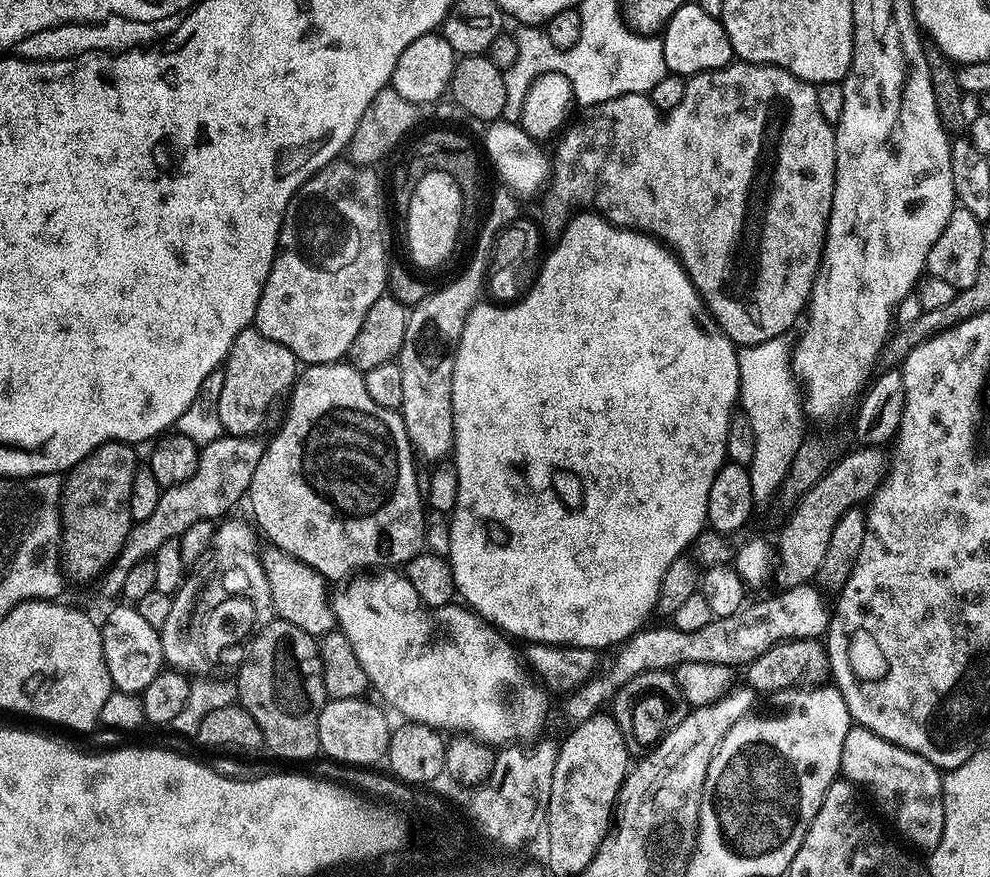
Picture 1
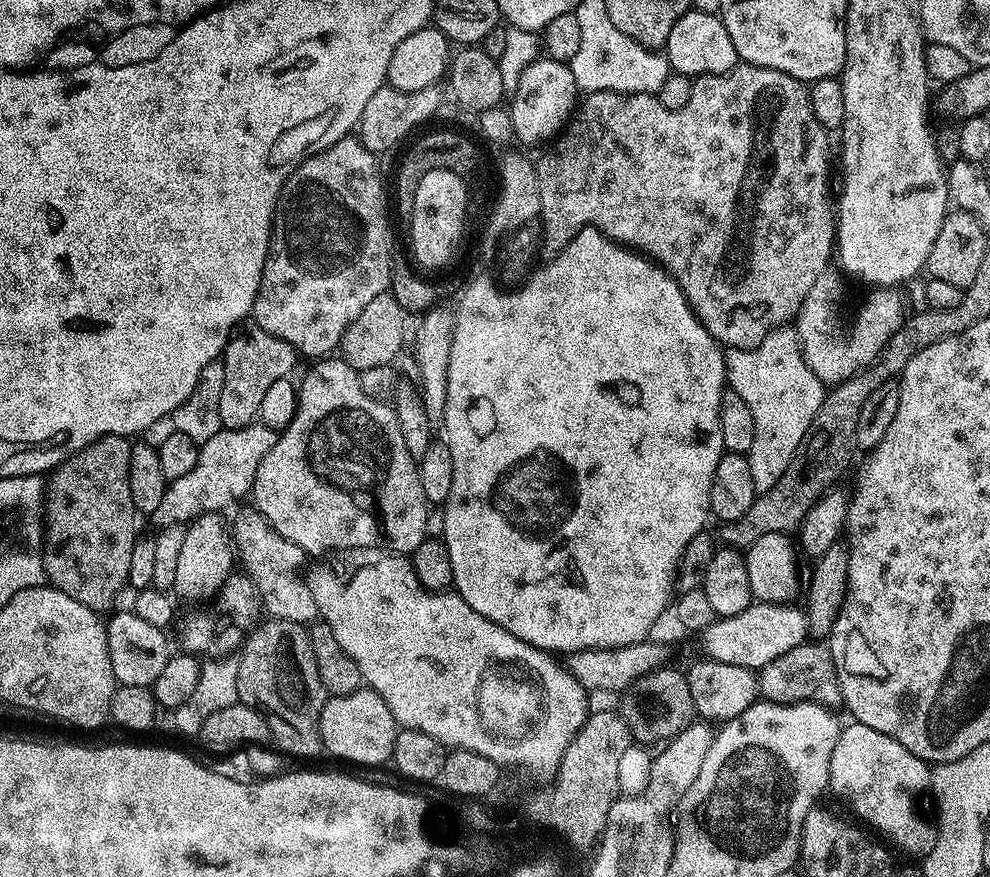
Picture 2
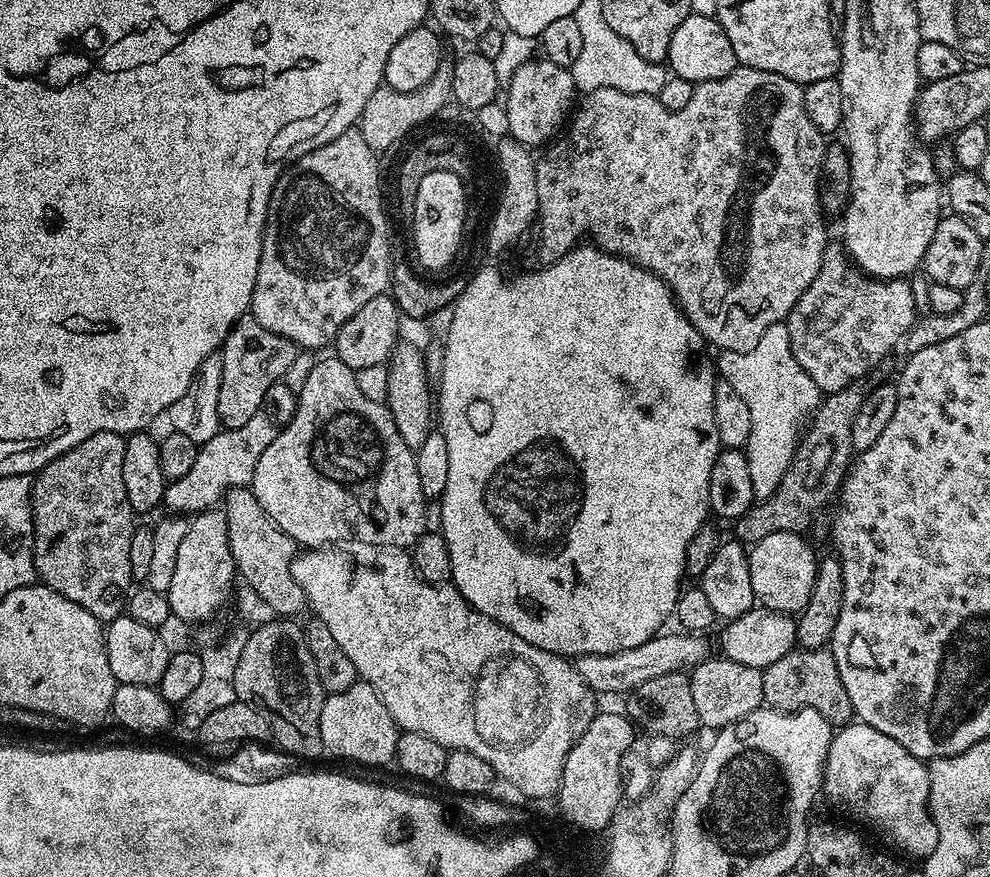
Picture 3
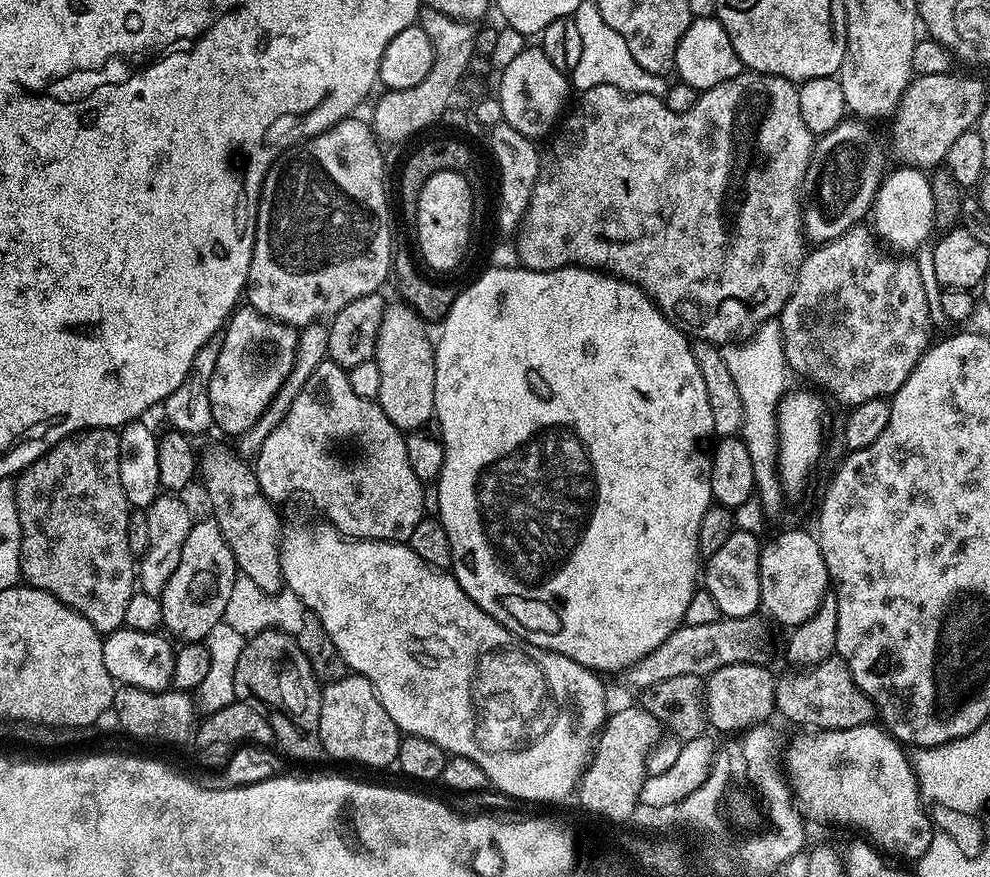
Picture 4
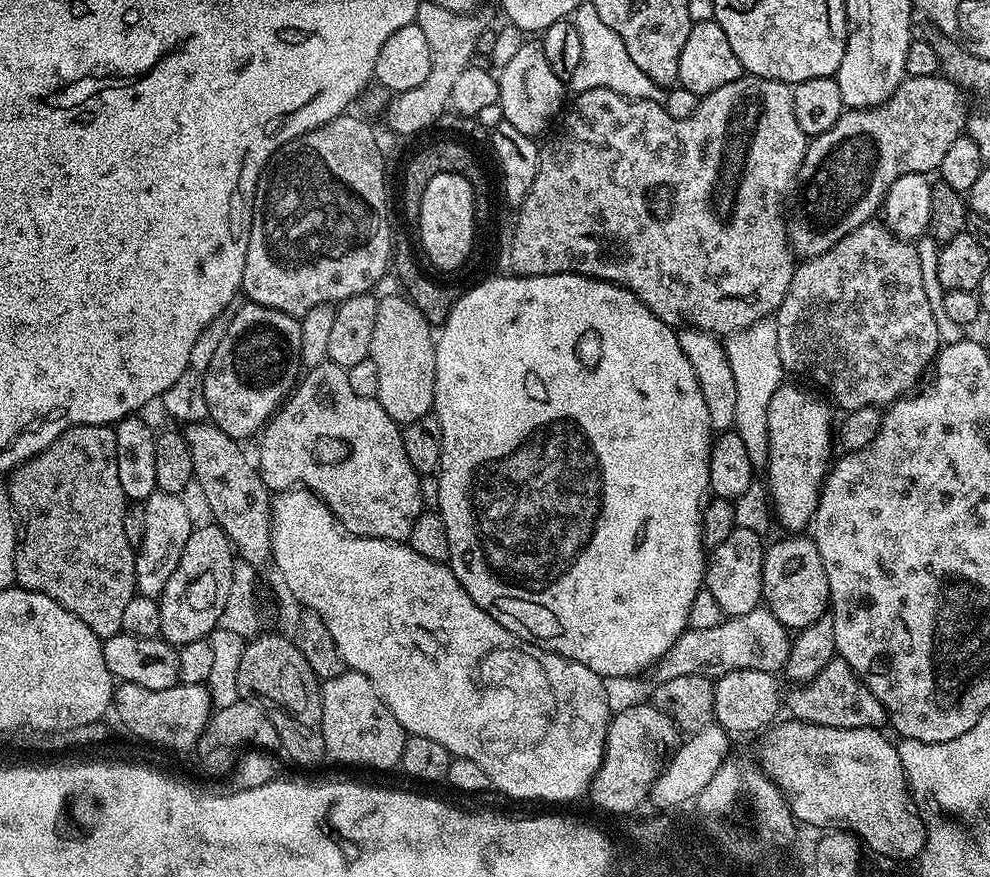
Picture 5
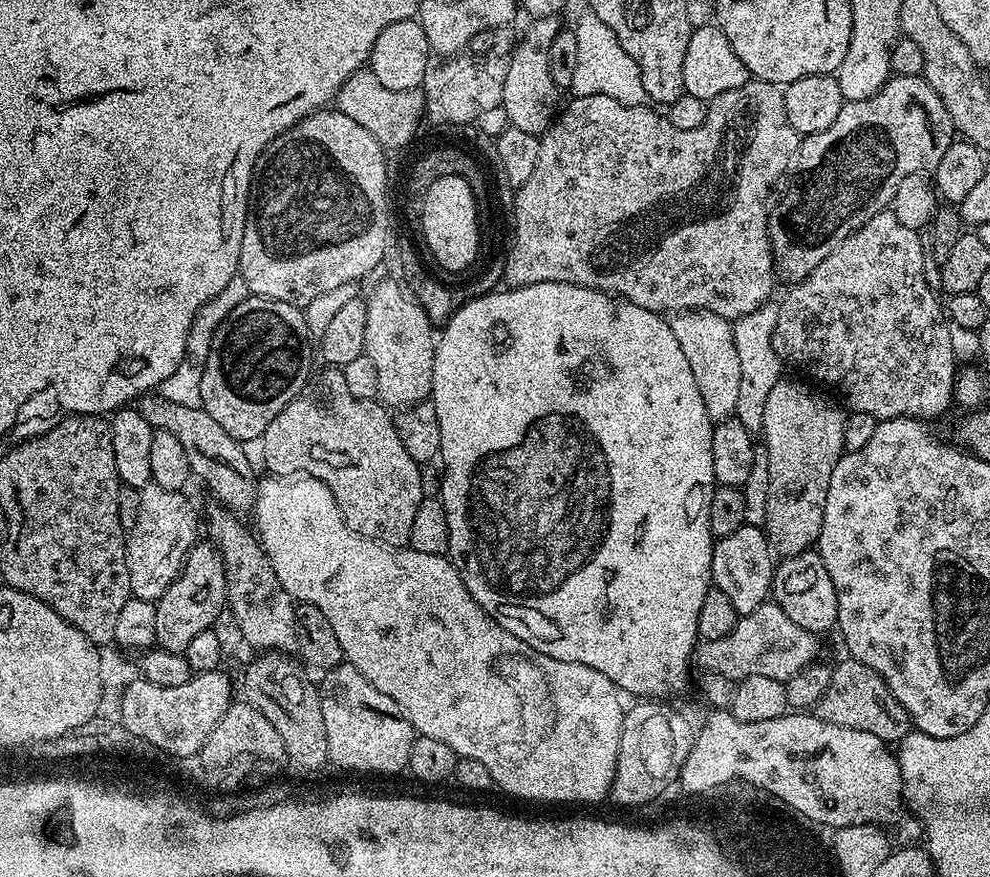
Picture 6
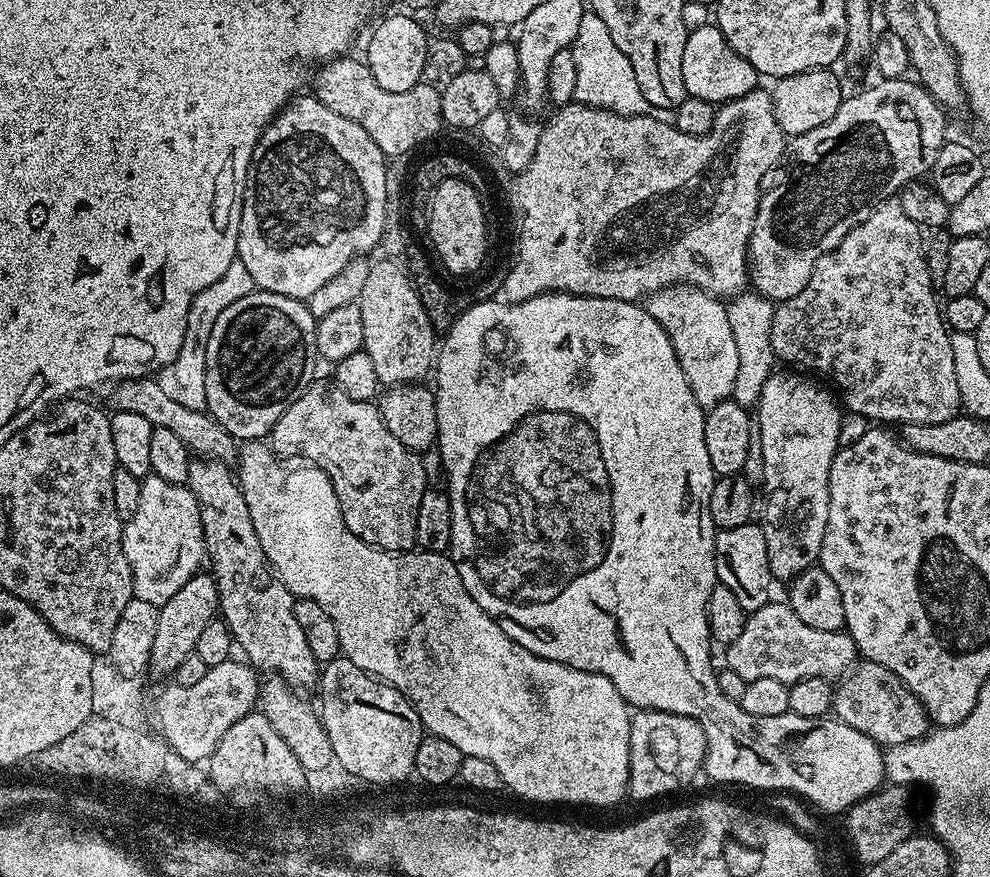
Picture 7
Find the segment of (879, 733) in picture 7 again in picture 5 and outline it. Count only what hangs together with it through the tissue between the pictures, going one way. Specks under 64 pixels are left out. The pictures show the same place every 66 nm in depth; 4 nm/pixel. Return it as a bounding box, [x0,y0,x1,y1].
[786,659,889,729]

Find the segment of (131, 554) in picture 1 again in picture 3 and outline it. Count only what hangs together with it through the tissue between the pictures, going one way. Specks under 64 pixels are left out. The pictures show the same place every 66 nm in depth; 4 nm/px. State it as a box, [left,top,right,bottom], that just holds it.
[163,414,278,514]

